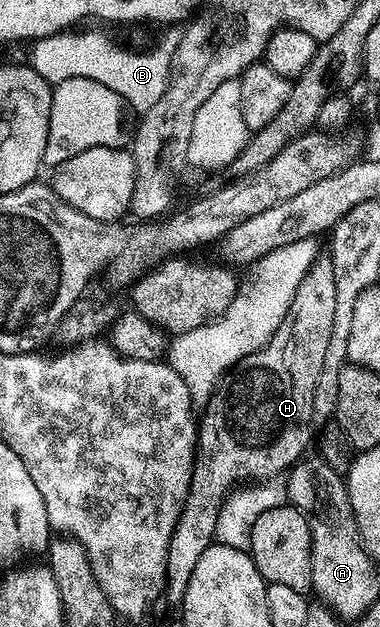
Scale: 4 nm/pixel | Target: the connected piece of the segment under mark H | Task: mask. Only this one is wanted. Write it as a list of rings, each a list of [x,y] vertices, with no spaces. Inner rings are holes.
[[[318,254],[307,269],[303,281],[299,281],[295,297],[291,301],[291,309],[287,309],[287,317],[283,317],[279,329],[275,329],[273,336],[259,350],[243,357],[234,367],[229,368],[204,404],[205,412],[199,415],[197,452],[193,461],[193,475],[189,478],[189,492],[169,542],[167,579],[177,589],[185,588],[195,561],[199,561],[202,553],[209,548],[214,538],[217,512],[231,489],[242,481],[261,481],[266,478],[264,475],[286,472],[304,453],[305,446],[309,443],[309,426],[314,426],[315,423],[309,395],[315,397],[315,381],[319,381],[319,369],[323,369],[327,341],[331,341],[336,300],[332,261],[328,254]]]

